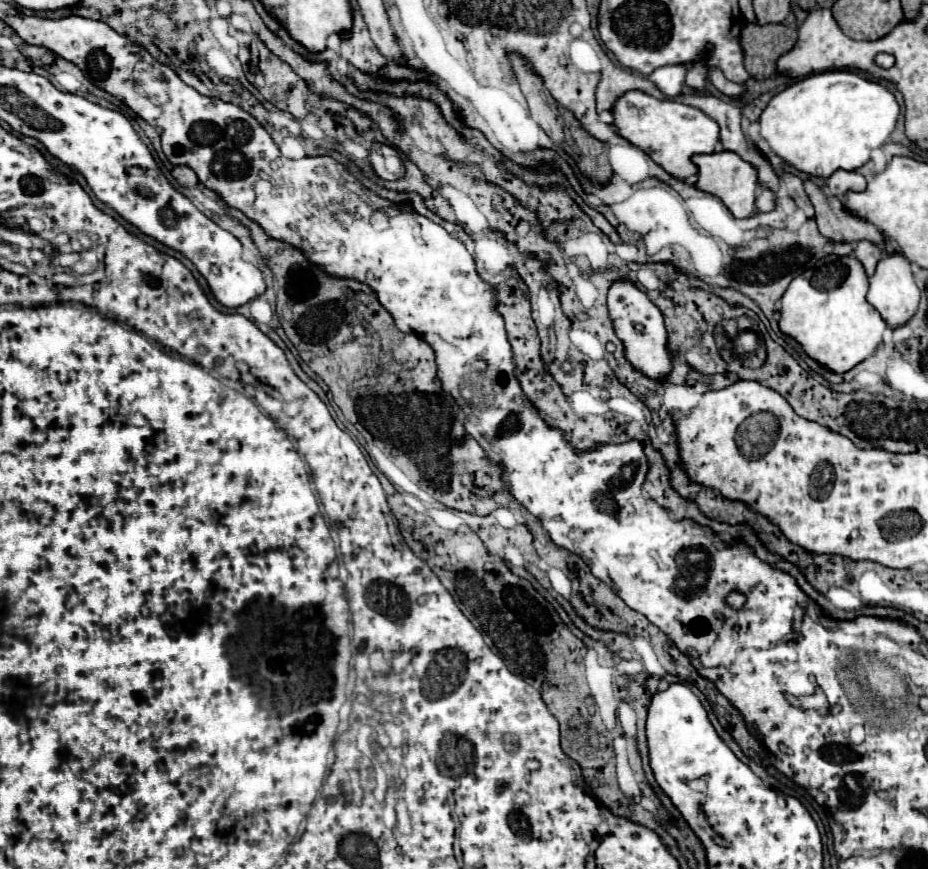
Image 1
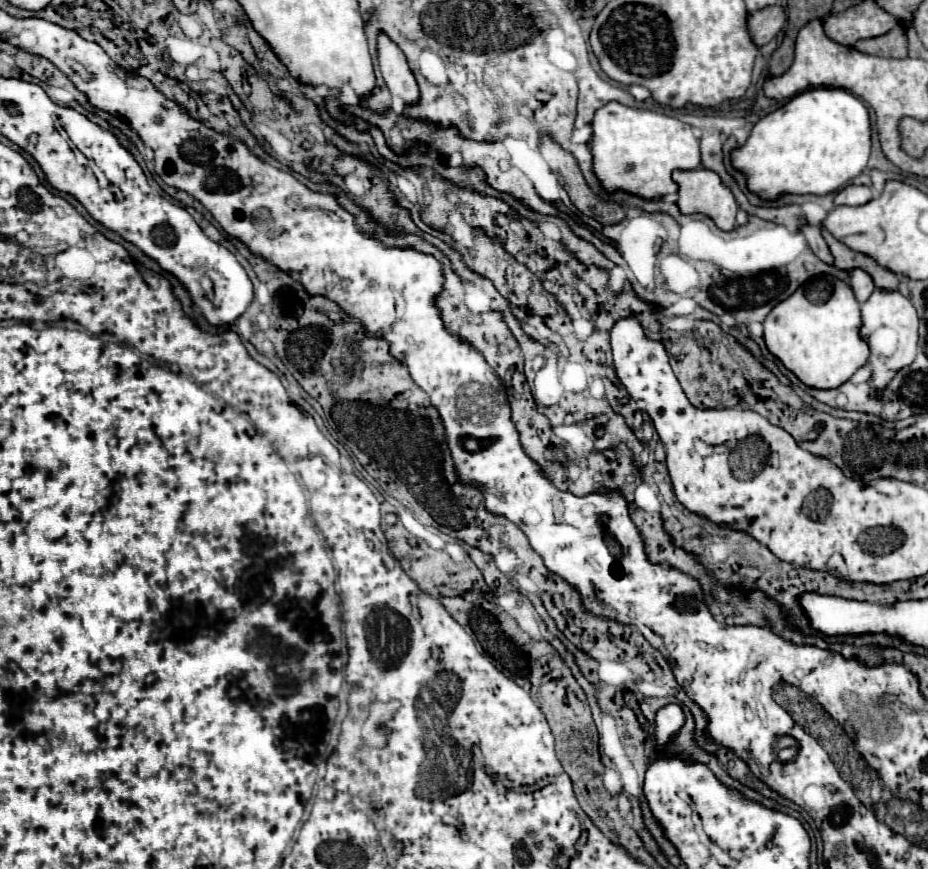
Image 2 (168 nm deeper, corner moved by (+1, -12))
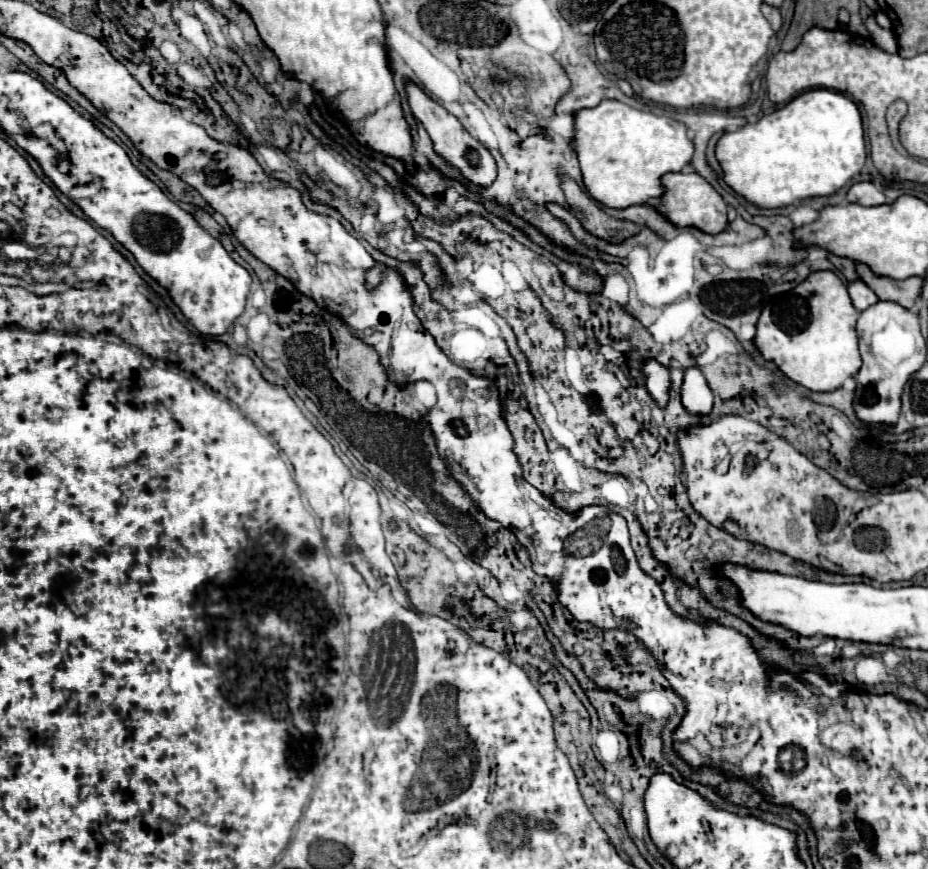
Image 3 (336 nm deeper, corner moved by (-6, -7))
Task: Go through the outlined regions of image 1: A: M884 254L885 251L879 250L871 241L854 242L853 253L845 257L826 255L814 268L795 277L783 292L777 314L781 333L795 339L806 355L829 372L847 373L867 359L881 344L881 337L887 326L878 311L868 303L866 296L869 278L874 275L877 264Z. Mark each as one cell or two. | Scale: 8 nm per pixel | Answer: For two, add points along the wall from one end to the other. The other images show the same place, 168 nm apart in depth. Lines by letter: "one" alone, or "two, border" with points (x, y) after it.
A: two, border (853, 253), (862, 266), (868, 278)

